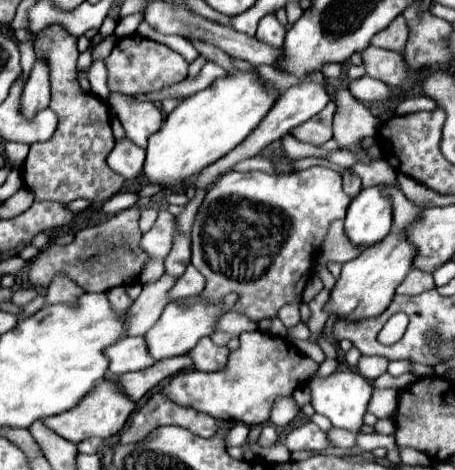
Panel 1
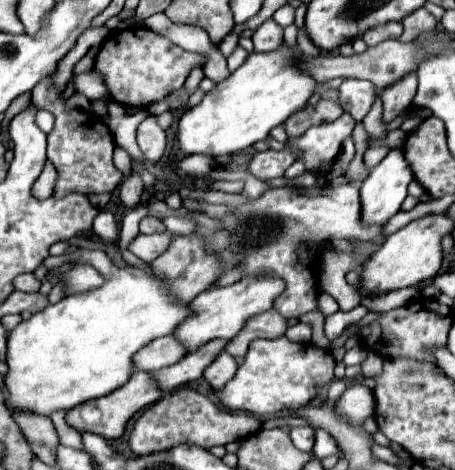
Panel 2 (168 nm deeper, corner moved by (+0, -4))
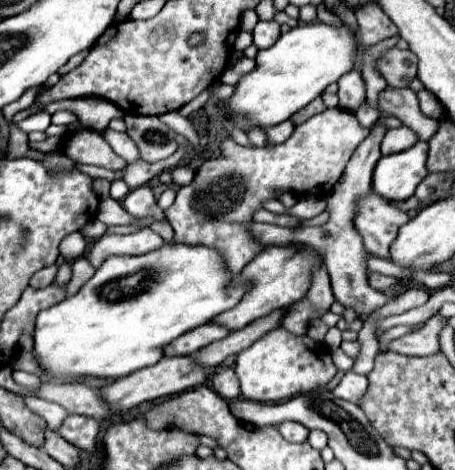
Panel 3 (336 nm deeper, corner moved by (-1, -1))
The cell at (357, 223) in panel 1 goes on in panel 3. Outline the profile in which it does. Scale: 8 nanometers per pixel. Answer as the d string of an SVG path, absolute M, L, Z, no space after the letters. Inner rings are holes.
M419 141L413 147L381 157L373 171L373 191L393 203L405 201L415 193L415 187L427 177L427 143Z

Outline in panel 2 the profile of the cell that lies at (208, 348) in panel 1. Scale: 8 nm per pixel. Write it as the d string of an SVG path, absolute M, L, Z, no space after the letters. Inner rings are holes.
M222 352L204 372L204 378L210 382L210 386L214 390L224 388L224 384L236 374L236 360L232 356L228 356L226 352Z

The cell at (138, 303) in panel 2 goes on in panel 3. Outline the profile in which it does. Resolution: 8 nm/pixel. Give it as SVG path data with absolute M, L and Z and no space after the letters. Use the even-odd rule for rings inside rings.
M163 245L139 257L107 257L75 295L37 315L33 331L37 365L55 383L77 383L87 377L119 379L155 365L167 343L209 323L241 299L245 287L227 289L231 279L221 255L203 245Z

